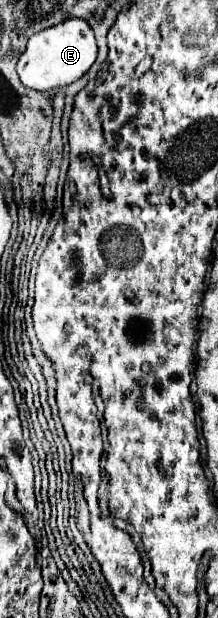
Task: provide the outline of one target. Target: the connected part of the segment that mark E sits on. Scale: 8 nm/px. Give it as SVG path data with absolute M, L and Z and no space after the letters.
M68 18L56 26L40 30L28 38L26 50L16 64L16 72L26 88L32 90L54 90L68 86L82 78L96 60L94 32L82 18Z

